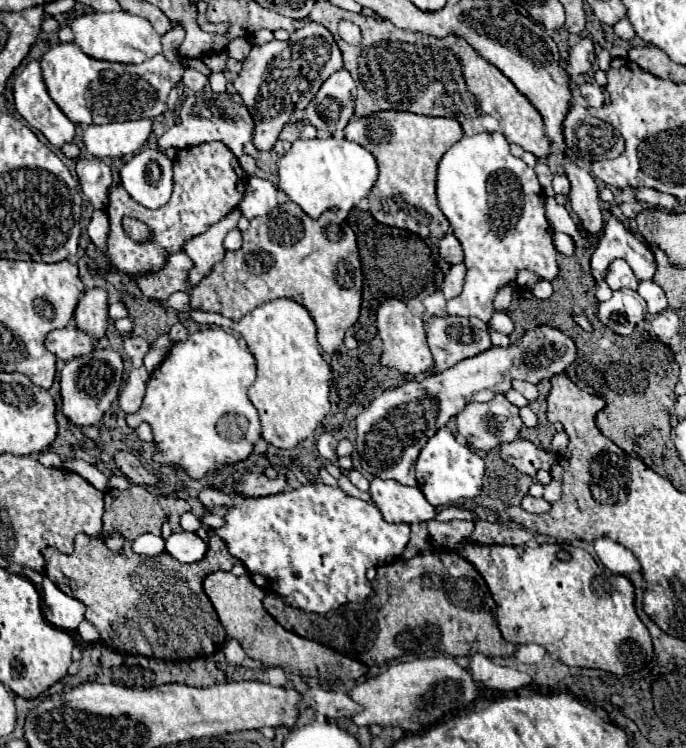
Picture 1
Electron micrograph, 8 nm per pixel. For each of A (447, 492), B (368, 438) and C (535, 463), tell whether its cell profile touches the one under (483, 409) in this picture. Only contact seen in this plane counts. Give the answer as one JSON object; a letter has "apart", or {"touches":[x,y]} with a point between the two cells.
{"A":{"touches":[470,446]},"B":{"touches":[478,401]},"C":{"touches":[508,441]}}

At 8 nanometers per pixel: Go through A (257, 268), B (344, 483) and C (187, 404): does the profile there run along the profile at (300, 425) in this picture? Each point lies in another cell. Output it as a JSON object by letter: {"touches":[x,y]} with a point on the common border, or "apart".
{"A":{"touches":[295,301]},"B":"apart","C":{"touches":[251,385]}}

